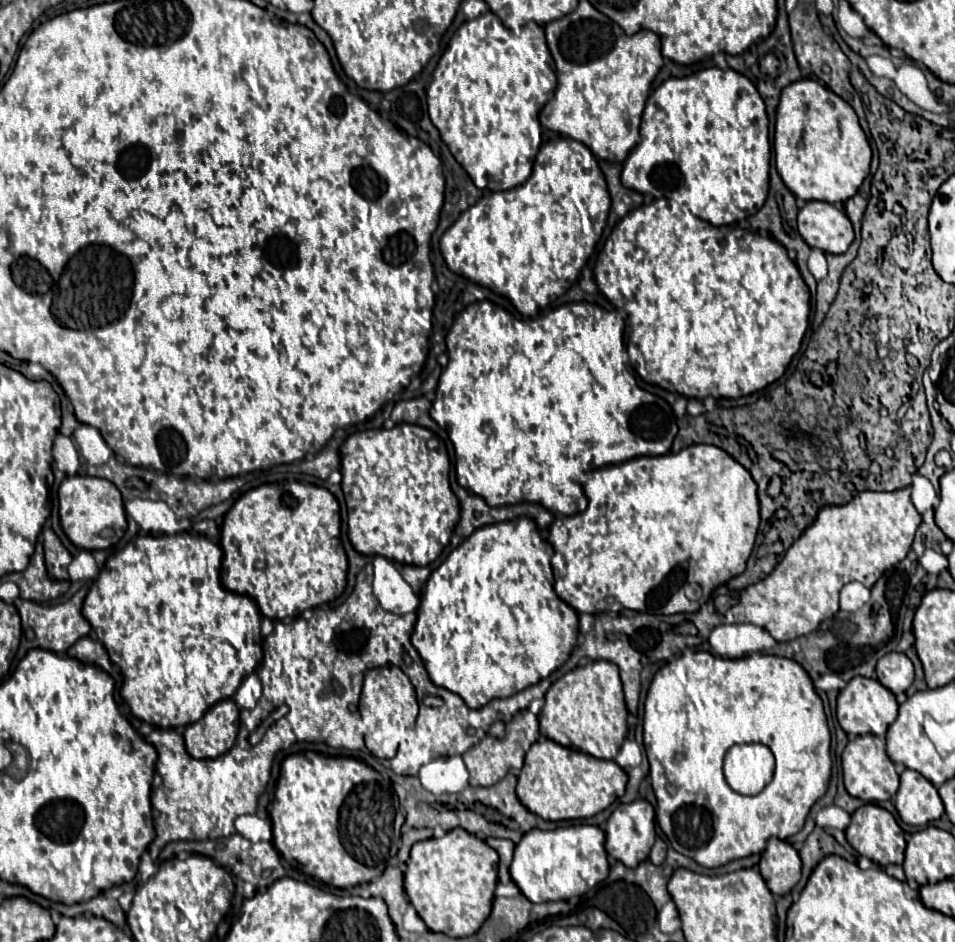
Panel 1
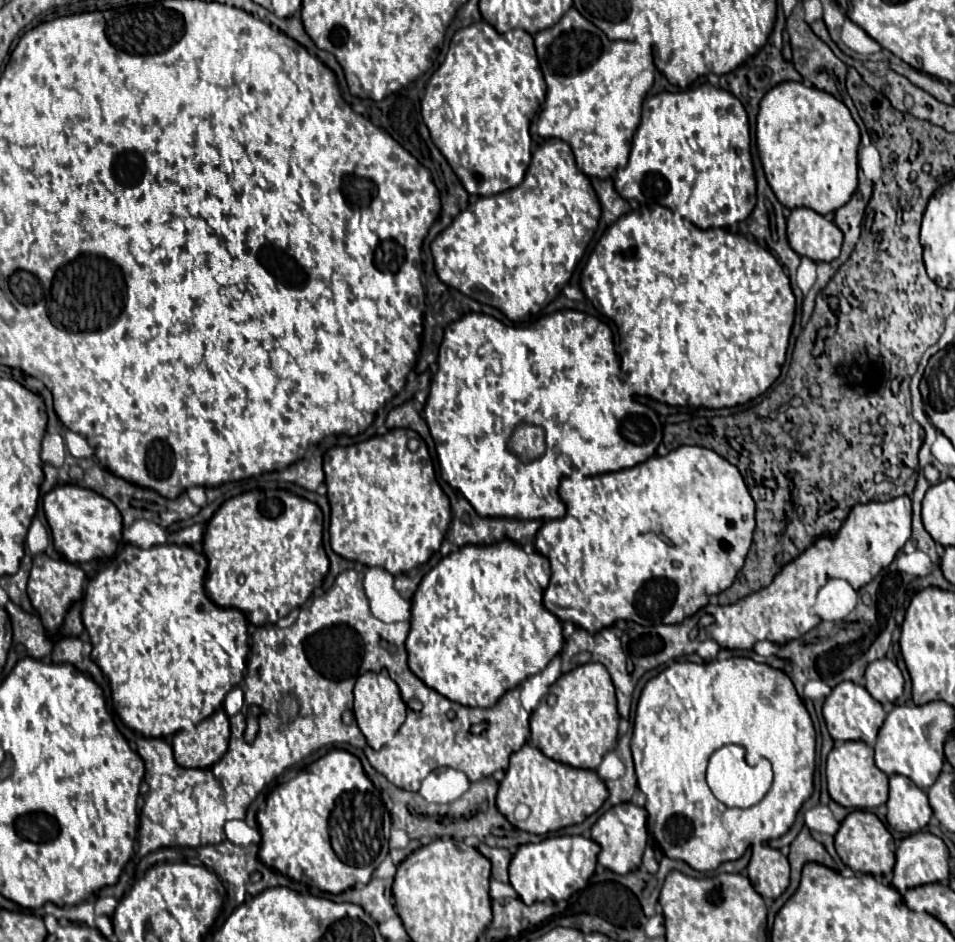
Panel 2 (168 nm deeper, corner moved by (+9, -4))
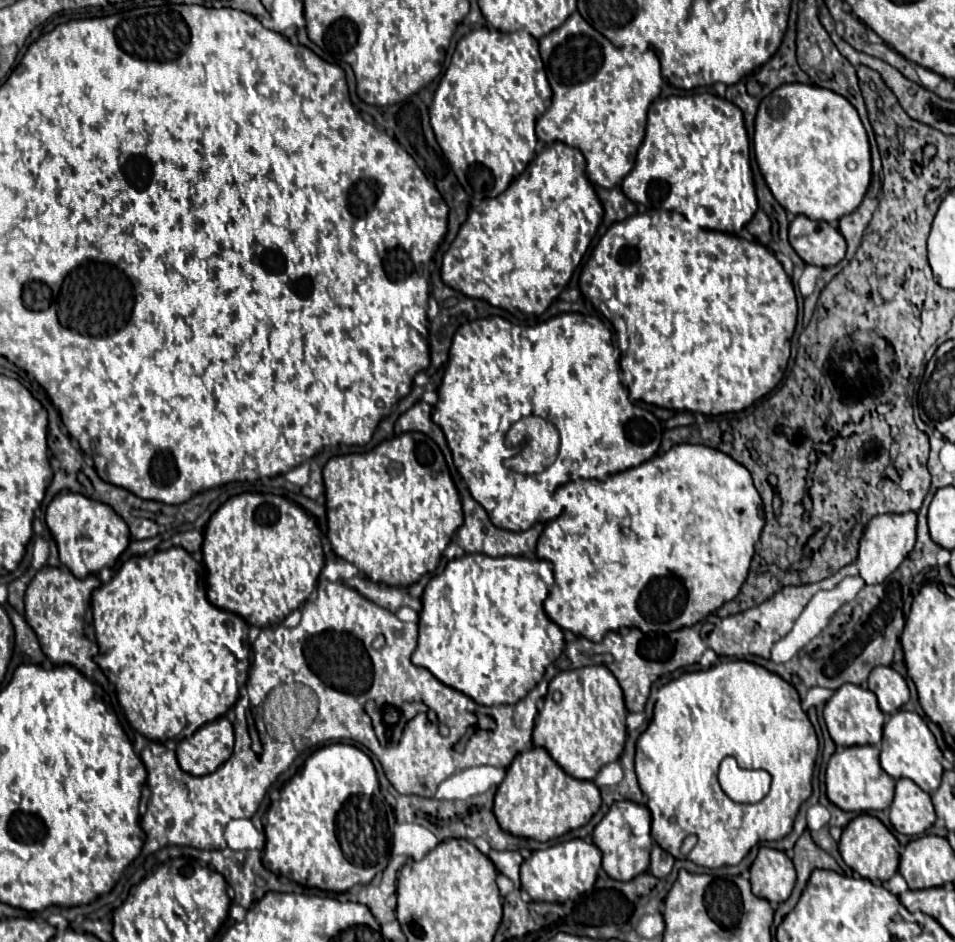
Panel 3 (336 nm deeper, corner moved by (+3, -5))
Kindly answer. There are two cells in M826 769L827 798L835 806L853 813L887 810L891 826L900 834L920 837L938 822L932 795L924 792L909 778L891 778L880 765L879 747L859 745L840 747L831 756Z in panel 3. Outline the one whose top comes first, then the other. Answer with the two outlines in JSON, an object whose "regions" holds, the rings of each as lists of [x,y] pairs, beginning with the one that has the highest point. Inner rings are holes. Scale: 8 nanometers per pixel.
{"regions":[[[[870,745],[840,747],[830,759],[825,775],[826,795],[830,802],[841,810],[856,814],[890,809],[894,800],[896,781],[881,768],[879,747]]],[[[896,780],[894,800],[887,810],[891,826],[900,834],[920,837],[938,822],[932,795],[924,792],[913,780]]]]}

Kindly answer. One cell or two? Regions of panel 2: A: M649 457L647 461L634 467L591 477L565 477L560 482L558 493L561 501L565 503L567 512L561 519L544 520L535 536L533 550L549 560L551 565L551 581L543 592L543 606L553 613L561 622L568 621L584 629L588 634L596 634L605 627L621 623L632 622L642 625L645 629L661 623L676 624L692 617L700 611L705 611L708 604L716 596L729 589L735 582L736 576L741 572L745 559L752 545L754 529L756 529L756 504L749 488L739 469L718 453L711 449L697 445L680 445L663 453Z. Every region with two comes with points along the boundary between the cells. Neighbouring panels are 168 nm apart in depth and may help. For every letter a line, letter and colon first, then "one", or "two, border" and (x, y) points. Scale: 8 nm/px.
A: one

